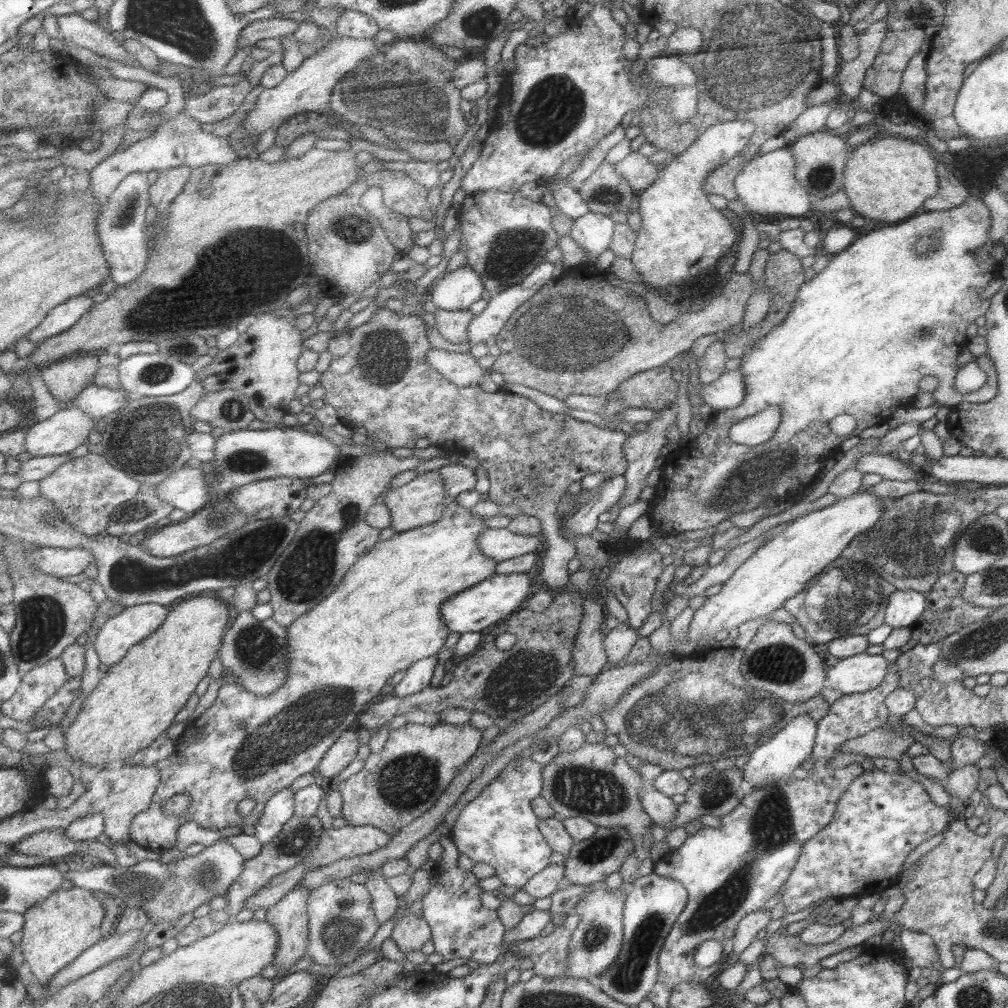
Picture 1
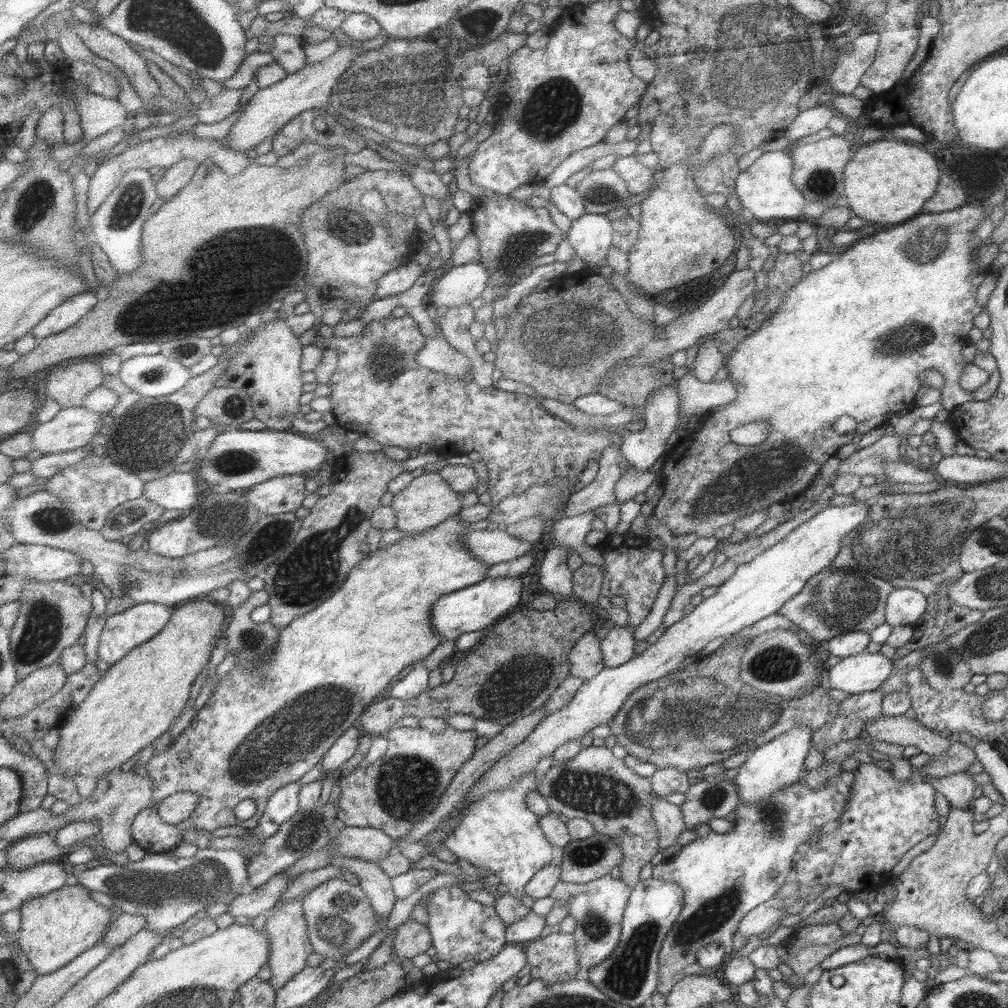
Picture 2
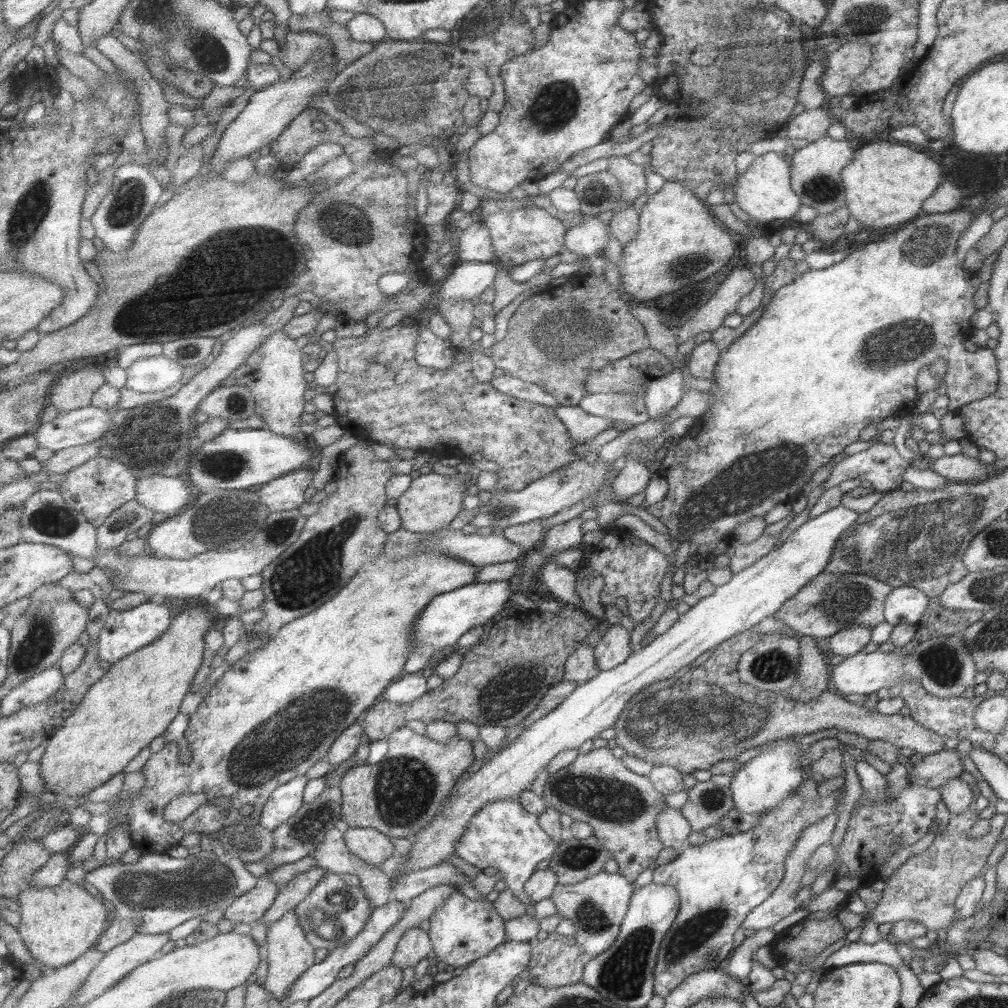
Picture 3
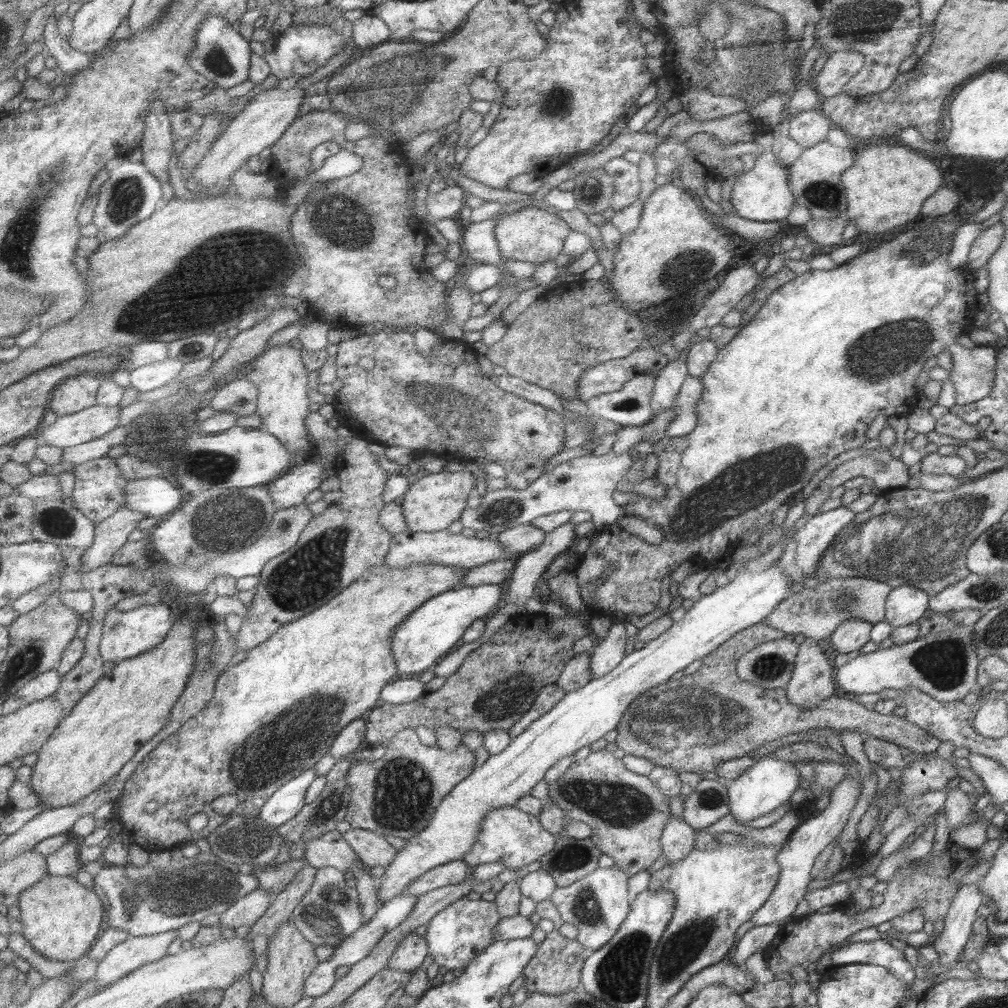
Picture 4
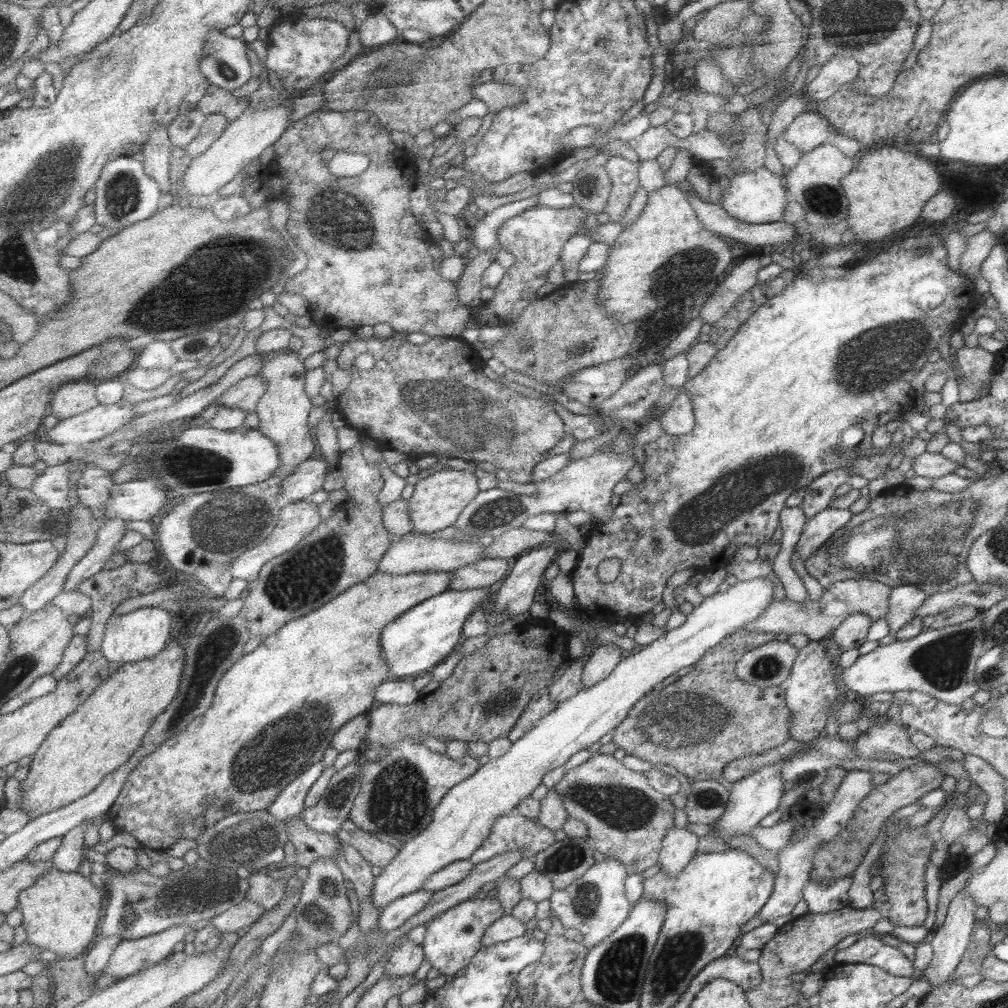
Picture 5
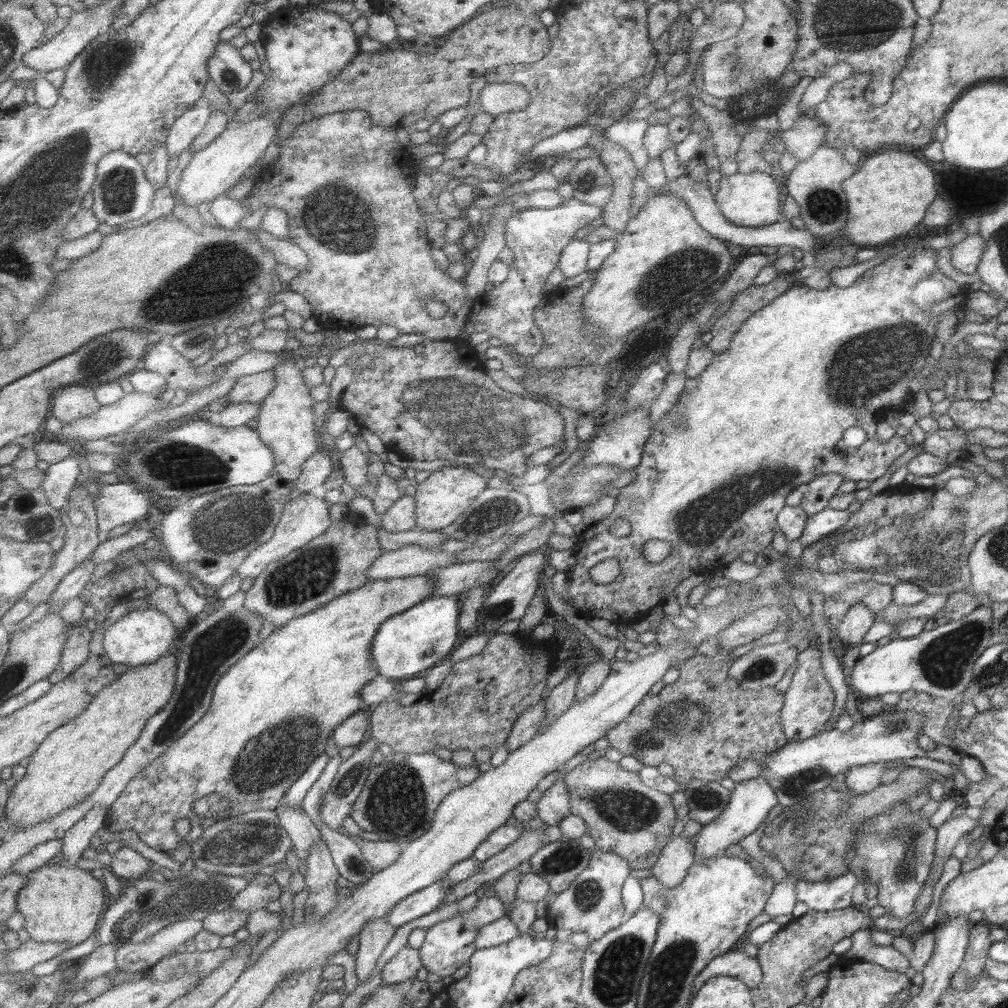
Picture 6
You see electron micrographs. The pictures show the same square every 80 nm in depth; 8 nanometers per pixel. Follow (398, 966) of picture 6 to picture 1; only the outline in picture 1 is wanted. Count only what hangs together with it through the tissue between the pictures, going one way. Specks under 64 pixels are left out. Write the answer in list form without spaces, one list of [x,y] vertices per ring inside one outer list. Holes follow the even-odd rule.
[[[407,912],[393,927],[390,933],[390,938],[393,942],[395,942],[397,948],[404,954],[414,951],[421,951],[423,944],[430,939],[430,928],[422,916],[416,917],[410,912]]]

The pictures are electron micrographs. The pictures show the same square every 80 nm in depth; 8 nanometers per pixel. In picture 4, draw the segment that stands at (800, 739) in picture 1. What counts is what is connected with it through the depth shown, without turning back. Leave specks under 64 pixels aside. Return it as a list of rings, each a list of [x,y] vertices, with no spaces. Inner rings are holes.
[[[761,757],[738,777],[727,782],[728,814],[731,814],[740,825],[748,826],[752,820],[771,813],[777,806],[787,801],[798,788],[799,782],[797,764],[786,764],[777,759]]]

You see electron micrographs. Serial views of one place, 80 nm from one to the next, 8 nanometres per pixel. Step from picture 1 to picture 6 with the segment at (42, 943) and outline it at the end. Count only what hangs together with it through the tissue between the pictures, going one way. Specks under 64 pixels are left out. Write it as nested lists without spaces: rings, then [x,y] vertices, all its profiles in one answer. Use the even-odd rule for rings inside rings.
[[[47,864],[29,874],[29,884],[21,890],[18,897],[18,911],[24,915],[25,928],[37,942],[69,943],[69,948],[85,942],[91,934],[99,929],[105,910],[108,894],[105,894],[103,879],[97,880],[91,872],[77,866],[65,864]]]

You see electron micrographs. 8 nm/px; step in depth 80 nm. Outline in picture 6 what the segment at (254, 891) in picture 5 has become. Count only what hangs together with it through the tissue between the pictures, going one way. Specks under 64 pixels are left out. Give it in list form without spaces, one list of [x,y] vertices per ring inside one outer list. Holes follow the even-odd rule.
[[[263,874],[254,875],[237,896],[232,900],[229,908],[251,912],[255,909],[263,909],[272,901],[280,897],[281,890],[272,876]]]

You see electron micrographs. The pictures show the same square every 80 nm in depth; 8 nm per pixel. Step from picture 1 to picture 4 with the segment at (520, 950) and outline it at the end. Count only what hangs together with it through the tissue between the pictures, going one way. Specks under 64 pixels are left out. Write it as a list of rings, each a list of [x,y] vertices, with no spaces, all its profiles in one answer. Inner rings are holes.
[[[559,931],[545,934],[545,938],[538,944],[535,955],[523,970],[523,983],[527,994],[537,992],[549,996],[560,996],[564,992],[575,990],[580,984],[579,975],[584,961],[590,956],[589,950],[583,948],[575,939],[566,939]]]

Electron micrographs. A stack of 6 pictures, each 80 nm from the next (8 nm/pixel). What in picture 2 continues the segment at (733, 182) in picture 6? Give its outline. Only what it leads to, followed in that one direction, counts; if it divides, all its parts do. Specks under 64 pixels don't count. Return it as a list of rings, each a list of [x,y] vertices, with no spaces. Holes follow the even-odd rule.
[[[787,150],[779,151],[766,151],[761,153],[753,163],[751,163],[746,169],[740,171],[734,180],[734,191],[739,199],[743,210],[749,214],[749,217],[755,218],[757,221],[769,220],[773,218],[775,220],[786,220],[789,218],[800,218],[801,208],[806,204],[807,200],[802,197],[801,192],[797,190],[790,179],[792,173],[792,158]]]

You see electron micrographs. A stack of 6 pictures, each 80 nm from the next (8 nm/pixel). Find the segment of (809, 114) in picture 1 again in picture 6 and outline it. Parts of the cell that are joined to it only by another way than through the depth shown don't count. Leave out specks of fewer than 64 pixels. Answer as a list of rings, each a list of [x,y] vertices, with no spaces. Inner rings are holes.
[[[799,116],[793,125],[781,131],[781,142],[785,150],[798,161],[807,160],[822,145],[826,128],[815,118]]]

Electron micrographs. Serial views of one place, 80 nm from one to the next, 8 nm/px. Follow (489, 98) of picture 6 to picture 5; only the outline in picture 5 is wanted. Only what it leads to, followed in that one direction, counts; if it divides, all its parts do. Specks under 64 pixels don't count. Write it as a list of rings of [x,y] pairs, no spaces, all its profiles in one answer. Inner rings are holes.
[[[486,81],[475,85],[472,89],[472,98],[484,102],[488,108],[487,113],[495,114],[502,108],[521,104],[522,92],[515,85]]]

